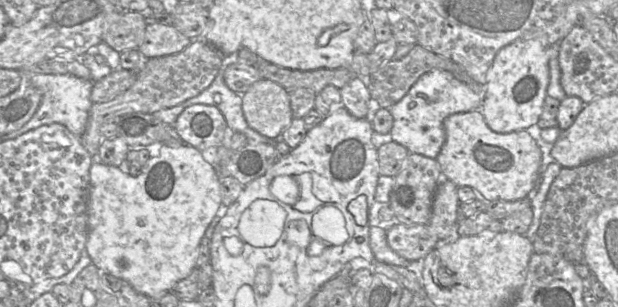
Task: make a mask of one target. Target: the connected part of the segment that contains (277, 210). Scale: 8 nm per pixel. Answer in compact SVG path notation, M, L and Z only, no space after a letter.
M267 199L253 201L238 223L239 238L254 247L271 247L284 231L286 212L276 202Z

